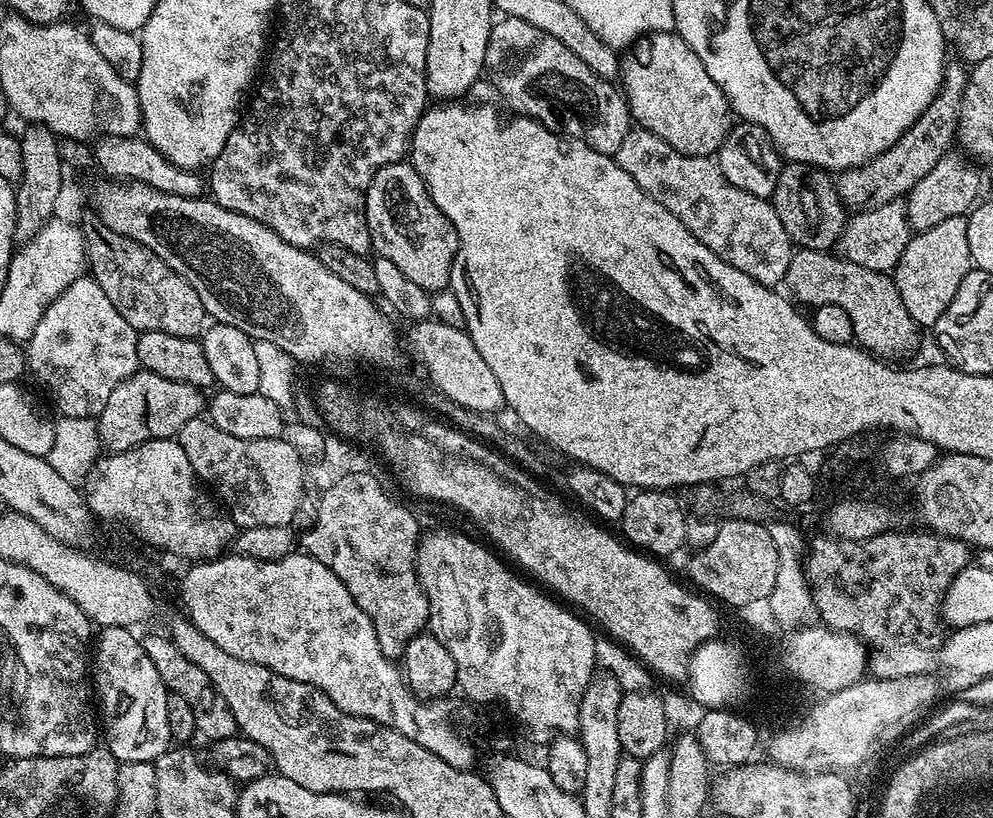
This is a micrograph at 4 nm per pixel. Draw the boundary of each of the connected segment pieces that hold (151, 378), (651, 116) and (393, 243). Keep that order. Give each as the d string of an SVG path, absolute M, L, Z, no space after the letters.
M138 370L126 378L106 398L106 406L98 417L103 447L109 453L126 450L151 440L171 440L179 437L186 422L197 419L205 411L206 396L194 385L184 384L156 373Z
M675 31L653 32L641 35L634 44L623 53L619 61L619 75L623 78L622 92L628 102L631 119L639 127L650 130L662 142L670 142L673 152L681 152L687 156L711 157L719 152L722 142L728 136L728 130L734 123L730 102L722 94L722 90L706 74L706 66L702 66L702 58L690 50L690 46Z
M411 163L387 164L377 170L364 194L364 217L376 256L394 262L410 282L428 292L435 294L449 287L458 234L432 201L428 187Z

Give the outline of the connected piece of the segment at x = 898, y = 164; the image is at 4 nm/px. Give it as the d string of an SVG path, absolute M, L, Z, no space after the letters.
M945 67L944 82L938 95L932 100L923 115L910 128L906 129L902 138L894 146L887 148L885 152L880 152L867 164L861 164L859 168L845 168L835 177L836 193L841 204L849 213L869 212L871 208L886 206L890 202L907 197L912 188L918 186L918 182L922 182L922 178L926 178L926 174L930 174L930 170L934 170L934 166L938 166L940 159L949 155L951 148L948 147L951 144L955 145L958 140L960 99L964 97L966 85L968 85L968 72L965 69Z

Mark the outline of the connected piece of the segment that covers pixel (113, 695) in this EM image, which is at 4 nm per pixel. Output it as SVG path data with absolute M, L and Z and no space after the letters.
M100 628L94 640L94 692L102 713L102 740L107 755L120 764L154 762L173 743L166 726L169 691L134 633L126 628Z

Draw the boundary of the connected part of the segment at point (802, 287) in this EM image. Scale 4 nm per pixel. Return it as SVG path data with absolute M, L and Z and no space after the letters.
M802 248L793 251L790 258L790 266L784 275L784 284L798 299L804 304L812 304L813 309L826 306L828 303L833 306L840 306L850 314L853 322L853 334L855 343L863 348L865 352L885 361L904 362L913 358L922 348L922 330L914 330L914 346L908 346L908 332L904 326L902 314L907 314L906 306L902 303L902 294L898 294L895 279L891 275L883 272L871 272L854 262L844 259L843 255L832 256L831 251L819 252Z

